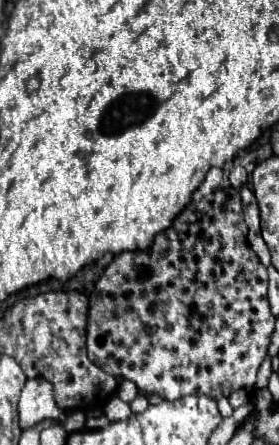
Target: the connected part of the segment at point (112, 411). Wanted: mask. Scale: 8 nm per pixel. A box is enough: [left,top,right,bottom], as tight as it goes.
[103,395,131,421]

